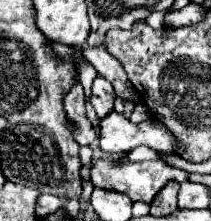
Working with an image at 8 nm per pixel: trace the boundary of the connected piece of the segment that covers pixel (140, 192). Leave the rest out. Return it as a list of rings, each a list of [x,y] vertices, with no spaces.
[[[101,157],[91,165],[91,183],[93,187],[99,189],[109,189],[109,191],[119,191],[119,193],[127,193],[133,201],[145,201],[151,203],[153,197],[169,183],[169,181],[177,181],[177,183],[185,183],[187,181],[187,173],[175,167],[169,167],[163,161],[127,161],[127,163],[117,163],[117,159],[113,157]]]

